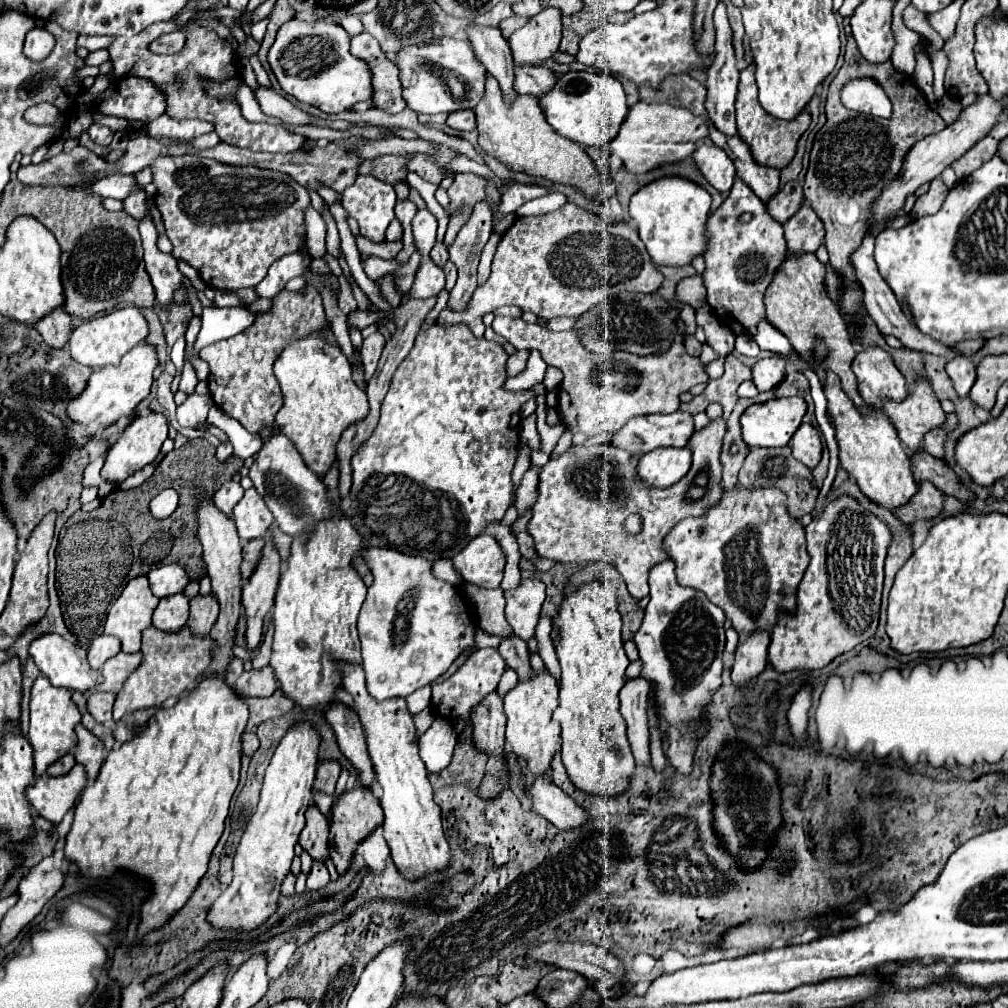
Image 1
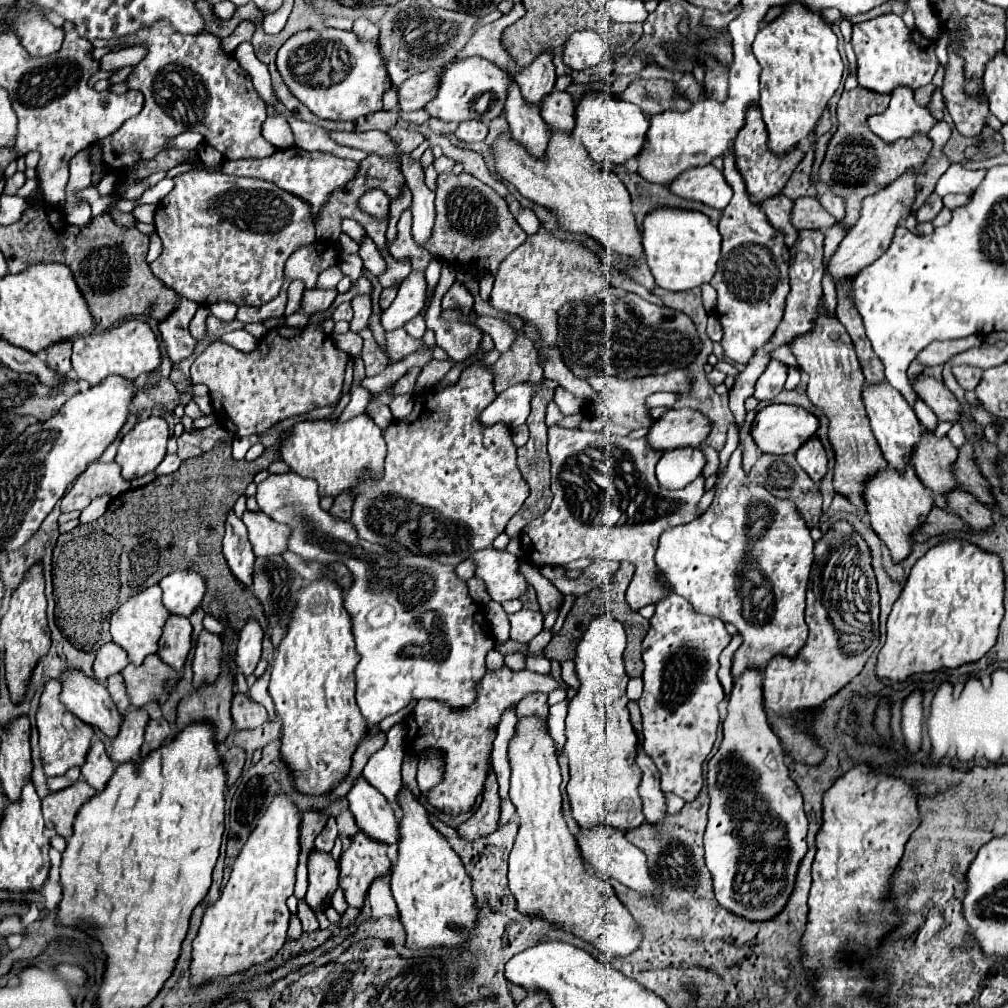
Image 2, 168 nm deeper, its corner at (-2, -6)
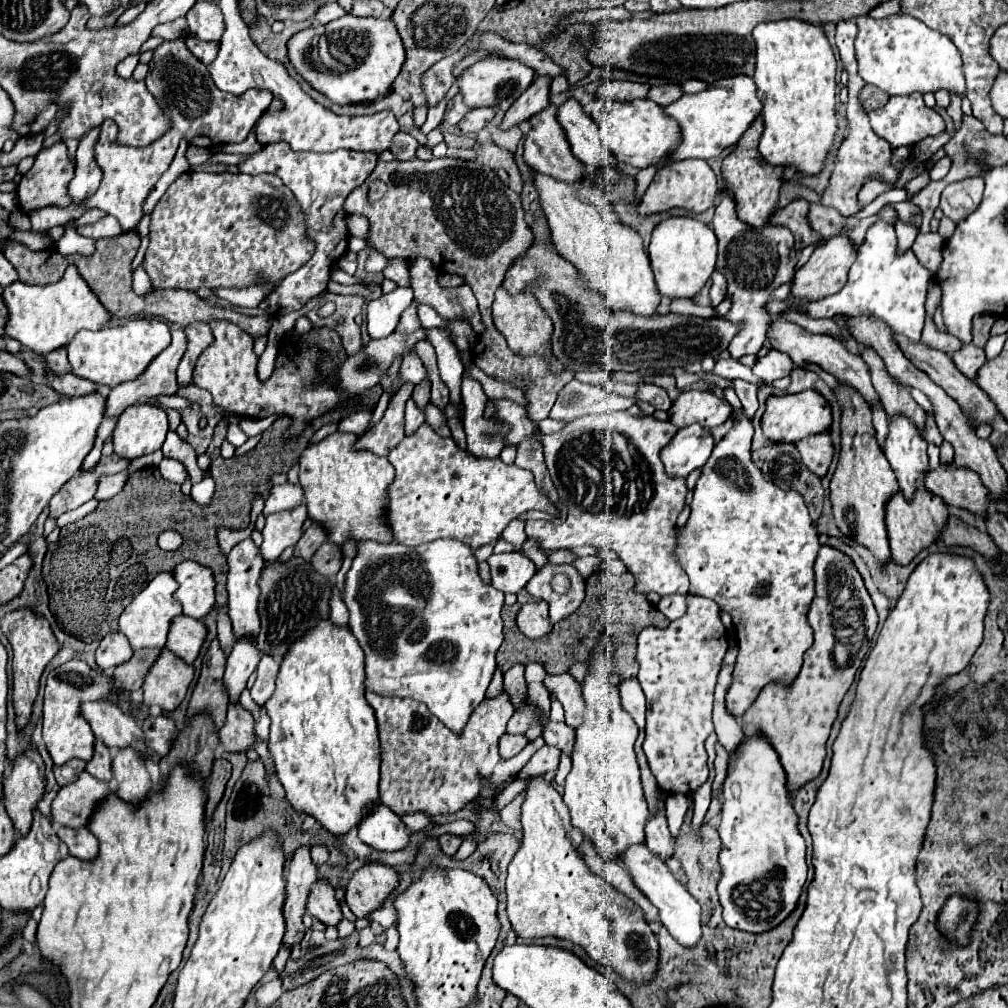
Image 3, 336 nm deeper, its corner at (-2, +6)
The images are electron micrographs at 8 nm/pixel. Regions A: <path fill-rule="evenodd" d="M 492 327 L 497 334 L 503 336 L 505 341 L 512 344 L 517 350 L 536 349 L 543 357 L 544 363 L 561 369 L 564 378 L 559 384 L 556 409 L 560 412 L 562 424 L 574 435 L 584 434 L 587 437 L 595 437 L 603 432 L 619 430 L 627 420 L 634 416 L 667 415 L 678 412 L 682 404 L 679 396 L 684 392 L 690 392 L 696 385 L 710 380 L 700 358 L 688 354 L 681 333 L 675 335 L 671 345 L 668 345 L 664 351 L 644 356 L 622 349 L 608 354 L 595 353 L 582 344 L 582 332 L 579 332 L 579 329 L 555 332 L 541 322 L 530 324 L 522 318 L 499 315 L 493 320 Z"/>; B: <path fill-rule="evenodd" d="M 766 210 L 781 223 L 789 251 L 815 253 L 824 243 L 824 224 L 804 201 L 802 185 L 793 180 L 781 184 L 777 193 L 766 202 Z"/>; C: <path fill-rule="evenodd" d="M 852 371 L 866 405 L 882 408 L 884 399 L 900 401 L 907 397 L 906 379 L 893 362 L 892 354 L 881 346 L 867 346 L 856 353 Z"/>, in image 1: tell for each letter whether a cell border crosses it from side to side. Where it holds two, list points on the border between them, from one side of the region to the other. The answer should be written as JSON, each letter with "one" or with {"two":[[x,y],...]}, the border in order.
{"A":"one","B":{"two":[[803,200],[798,210],[783,224]]},"C":"one"}

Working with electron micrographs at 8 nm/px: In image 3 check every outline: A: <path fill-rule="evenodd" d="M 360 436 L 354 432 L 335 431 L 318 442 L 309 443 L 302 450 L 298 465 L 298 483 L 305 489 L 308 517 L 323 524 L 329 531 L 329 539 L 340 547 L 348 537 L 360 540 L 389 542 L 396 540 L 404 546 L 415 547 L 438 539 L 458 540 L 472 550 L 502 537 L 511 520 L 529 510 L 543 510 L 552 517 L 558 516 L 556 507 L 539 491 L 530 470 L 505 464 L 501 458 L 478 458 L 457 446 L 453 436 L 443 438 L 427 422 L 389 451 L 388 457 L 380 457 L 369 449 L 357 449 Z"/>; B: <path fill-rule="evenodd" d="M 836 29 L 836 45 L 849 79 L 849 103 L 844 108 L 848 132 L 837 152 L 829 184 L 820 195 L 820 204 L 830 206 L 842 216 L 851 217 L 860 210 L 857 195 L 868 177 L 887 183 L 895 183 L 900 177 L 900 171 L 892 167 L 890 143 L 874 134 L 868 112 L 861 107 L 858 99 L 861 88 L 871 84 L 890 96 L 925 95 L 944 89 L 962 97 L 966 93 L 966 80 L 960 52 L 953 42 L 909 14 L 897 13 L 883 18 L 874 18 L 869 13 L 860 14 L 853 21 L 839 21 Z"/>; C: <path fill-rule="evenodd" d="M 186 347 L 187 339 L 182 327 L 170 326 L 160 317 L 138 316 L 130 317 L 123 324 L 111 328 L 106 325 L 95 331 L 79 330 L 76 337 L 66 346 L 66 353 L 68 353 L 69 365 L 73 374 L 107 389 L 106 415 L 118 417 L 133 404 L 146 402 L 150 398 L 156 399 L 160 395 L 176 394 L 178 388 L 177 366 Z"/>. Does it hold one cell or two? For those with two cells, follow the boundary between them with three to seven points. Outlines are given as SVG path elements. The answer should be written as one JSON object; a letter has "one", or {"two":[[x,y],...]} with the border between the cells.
{"A":{"two":[[388,457],[394,475],[386,490],[387,501],[383,519],[393,538]]},"B":{"two":[[852,21],[857,28],[853,40],[857,74],[866,83]]},"C":{"two":[[171,326],[169,328],[170,341],[138,376],[107,389]]}}

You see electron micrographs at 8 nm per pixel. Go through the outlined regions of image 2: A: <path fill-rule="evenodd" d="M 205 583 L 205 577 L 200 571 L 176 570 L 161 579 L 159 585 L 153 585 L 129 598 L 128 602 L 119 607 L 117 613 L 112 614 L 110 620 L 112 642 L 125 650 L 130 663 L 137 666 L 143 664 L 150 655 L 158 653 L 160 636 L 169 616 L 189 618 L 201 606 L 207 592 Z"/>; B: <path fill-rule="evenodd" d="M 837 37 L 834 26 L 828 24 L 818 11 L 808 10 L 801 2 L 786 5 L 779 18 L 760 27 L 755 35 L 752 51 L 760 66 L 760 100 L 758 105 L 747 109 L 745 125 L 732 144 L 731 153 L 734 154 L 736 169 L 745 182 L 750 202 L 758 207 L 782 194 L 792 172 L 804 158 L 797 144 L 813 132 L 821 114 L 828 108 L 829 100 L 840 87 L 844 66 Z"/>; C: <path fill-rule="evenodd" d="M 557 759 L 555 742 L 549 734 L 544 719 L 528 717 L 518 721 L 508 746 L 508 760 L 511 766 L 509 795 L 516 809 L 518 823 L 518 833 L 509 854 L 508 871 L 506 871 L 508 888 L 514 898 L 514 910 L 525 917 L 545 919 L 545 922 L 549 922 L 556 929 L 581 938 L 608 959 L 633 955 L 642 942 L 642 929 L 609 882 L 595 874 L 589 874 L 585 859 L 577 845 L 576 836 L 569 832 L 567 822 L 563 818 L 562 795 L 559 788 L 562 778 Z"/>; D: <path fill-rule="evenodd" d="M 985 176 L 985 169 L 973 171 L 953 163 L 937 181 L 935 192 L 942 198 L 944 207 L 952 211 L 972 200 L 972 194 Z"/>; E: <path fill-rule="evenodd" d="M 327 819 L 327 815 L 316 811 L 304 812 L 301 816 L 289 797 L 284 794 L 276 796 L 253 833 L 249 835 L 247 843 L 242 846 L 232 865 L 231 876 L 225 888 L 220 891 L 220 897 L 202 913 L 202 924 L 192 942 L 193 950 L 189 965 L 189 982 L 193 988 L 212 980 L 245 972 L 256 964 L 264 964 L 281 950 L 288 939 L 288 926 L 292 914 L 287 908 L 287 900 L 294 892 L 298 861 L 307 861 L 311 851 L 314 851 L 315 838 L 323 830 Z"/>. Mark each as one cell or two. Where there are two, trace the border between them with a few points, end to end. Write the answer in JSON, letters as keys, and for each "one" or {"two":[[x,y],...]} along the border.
{"A":{"two":[[157,585],[162,591],[162,604],[171,614]]},"B":{"two":[[758,104],[768,149],[776,156],[782,156],[796,148]]},"C":"one","D":{"two":[[971,195],[948,193],[943,198]]},"E":{"two":[[302,816],[299,823],[298,837],[301,858]]}}

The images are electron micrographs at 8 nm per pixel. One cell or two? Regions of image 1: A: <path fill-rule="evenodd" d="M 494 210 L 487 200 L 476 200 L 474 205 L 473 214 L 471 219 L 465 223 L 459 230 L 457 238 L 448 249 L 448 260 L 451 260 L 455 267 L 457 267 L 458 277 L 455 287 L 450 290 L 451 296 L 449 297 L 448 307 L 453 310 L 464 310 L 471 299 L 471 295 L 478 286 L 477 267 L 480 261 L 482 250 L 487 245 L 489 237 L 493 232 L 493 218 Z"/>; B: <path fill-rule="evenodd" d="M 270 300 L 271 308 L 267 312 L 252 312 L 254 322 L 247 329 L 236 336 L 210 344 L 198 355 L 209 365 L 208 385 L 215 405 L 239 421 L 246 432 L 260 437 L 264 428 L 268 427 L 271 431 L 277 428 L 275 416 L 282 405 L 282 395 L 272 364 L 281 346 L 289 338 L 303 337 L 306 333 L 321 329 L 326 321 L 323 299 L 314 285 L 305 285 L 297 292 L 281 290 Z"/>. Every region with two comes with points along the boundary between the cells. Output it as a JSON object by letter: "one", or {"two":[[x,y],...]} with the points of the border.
{"A":"one","B":"one"}

